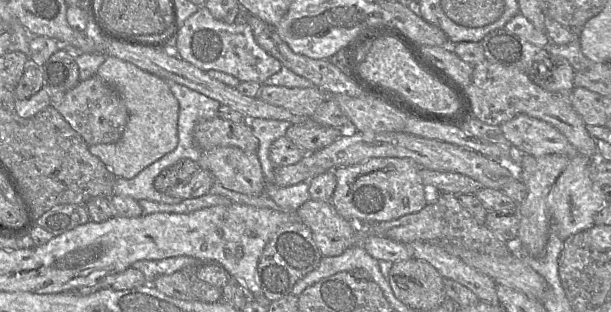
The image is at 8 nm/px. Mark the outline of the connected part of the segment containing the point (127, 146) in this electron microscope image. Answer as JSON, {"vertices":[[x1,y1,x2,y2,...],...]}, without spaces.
{"vertices":[[107,56,96,75,119,93,128,110,128,122,117,142,90,145,88,149,116,178,134,178,177,147,179,103,166,80,119,58]]}

